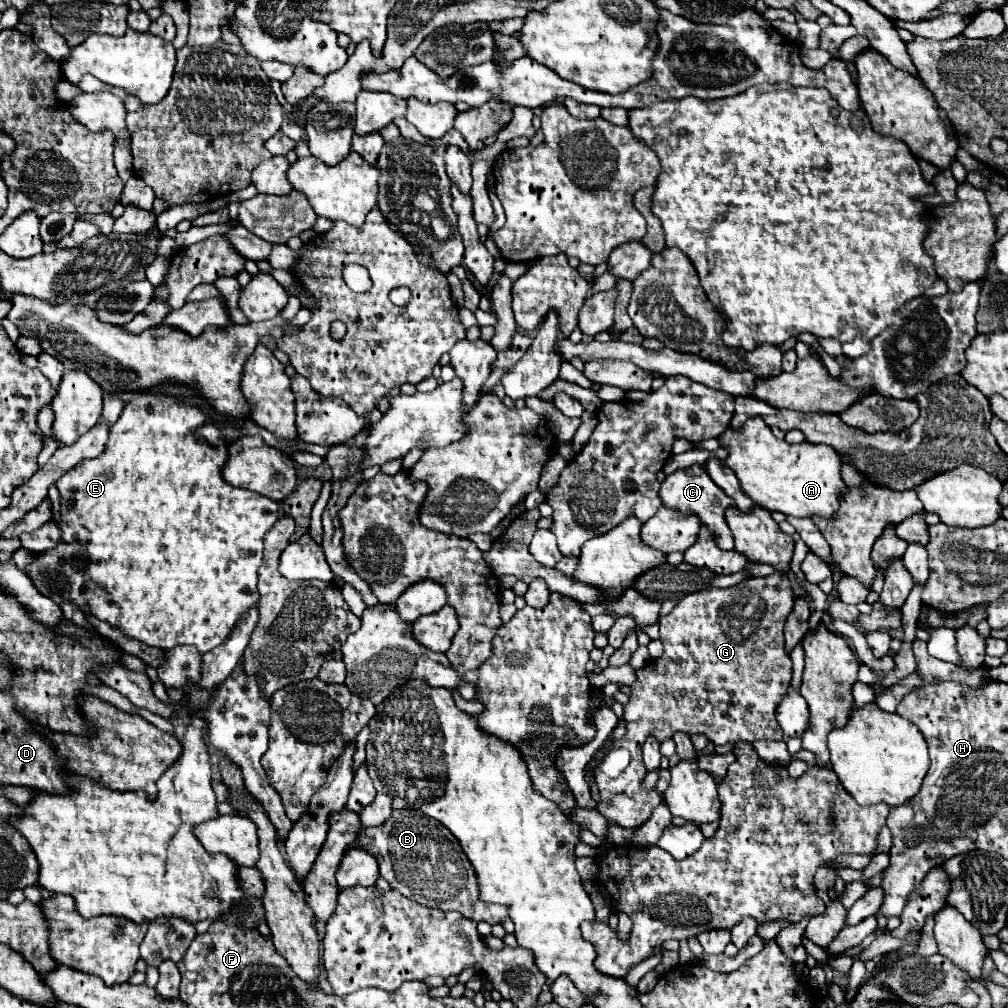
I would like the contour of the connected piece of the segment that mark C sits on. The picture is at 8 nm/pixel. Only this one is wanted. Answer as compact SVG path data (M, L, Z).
M695 463L687 469L677 469L675 473L669 473L665 477L665 481L661 483L659 495L663 499L665 507L677 509L681 513L695 513L703 525L709 527L711 535L715 537L715 541L719 543L721 549L733 549L733 535L725 523L725 507L729 507L733 503L733 499L729 495L723 495L723 491L719 491L719 487L715 487L713 479L707 475L705 467Z

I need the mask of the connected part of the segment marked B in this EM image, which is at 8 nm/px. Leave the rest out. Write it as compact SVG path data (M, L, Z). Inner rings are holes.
M415 809L393 811L391 819L387 819L383 825L371 827L371 829L365 827L359 833L359 845L377 859L381 877L385 877L395 891L403 893L405 897L409 897L425 907L433 907L433 909L441 909L441 911L459 911L463 917L467 917L471 921L487 921L489 925L501 923L505 917L509 917L507 907L483 903L479 899L479 881L475 881L475 869L471 867L471 861L467 859L467 855L463 855L459 841L439 821L423 815L421 811L415 811Z

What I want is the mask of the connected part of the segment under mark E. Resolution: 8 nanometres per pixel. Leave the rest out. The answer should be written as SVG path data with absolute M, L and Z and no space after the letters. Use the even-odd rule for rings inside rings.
M141 393L133 401L129 401L119 417L119 421L111 427L109 431L109 441L103 451L103 455L95 459L85 459L75 467L75 471L69 471L59 479L57 489L61 493L61 521L57 523L63 531L63 541L69 547L65 555L51 555L45 553L35 561L29 569L29 577L35 581L35 587L43 593L53 597L69 597L79 609L83 605L91 607L91 613L99 617L101 621L111 623L113 627L119 627L125 635L139 639L147 643L149 647L157 649L171 649L175 645L185 645L191 643L195 645L201 653L211 651L227 635L231 633L231 627L235 627L237 619L243 615L243 611L249 611L251 607L257 607L259 601L259 565L263 563L263 535L275 525L279 519L279 503L273 499L267 499L265 495L255 495L255 491L239 489L223 481L223 467L227 463L227 443L219 431L219 427L209 419L209 415L193 403L187 403L179 397L173 395L163 395L163 393Z

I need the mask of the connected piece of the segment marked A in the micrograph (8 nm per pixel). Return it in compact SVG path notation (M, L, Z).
M757 417L747 419L739 431L727 429L723 435L719 435L719 441L723 447L729 449L729 457L723 463L735 471L743 493L749 495L757 505L765 507L767 511L779 511L791 517L835 519L835 511L839 509L839 497L843 495L843 491L847 491L847 487L841 479L841 467L843 467L841 457L833 451L833 447L813 445L807 441L799 445L789 445L787 441L775 439L775 435L763 423L763 419Z

